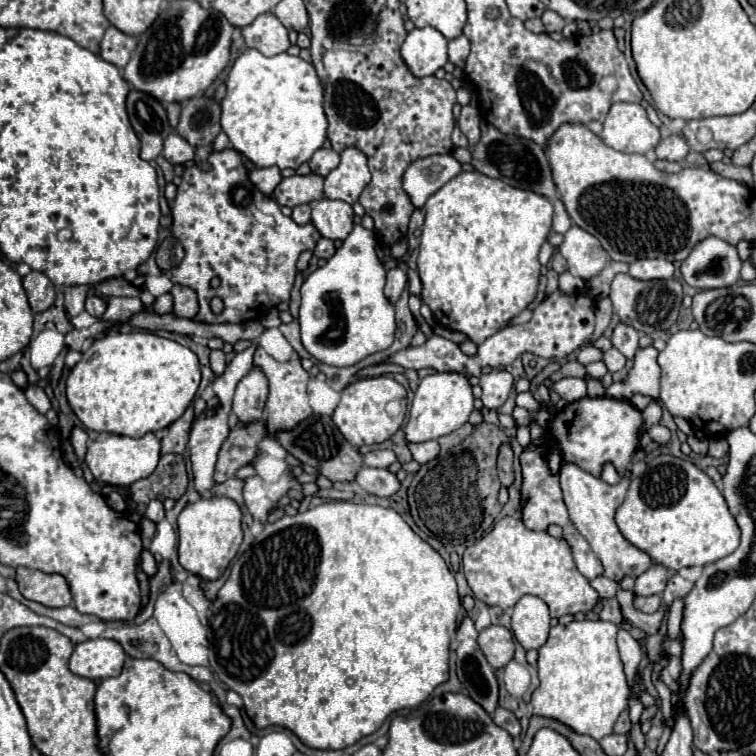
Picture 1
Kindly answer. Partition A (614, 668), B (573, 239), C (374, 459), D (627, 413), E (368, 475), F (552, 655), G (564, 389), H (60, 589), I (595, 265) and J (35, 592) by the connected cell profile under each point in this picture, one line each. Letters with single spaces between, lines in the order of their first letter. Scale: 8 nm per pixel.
A F
B I
C
D
E
G
H J

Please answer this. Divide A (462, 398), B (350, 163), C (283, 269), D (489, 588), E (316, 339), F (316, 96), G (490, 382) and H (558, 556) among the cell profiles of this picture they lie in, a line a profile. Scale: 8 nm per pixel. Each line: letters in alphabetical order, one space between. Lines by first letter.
A
B
C
D H
E
F
G

